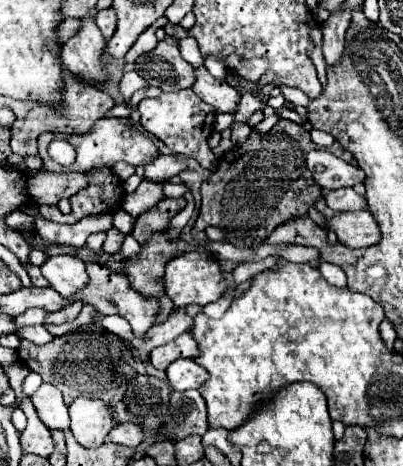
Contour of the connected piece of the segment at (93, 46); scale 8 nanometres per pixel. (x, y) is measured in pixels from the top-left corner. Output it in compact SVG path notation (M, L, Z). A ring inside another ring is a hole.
M85 17L81 21L83 29L77 35L73 35L69 41L65 41L61 47L63 67L71 71L77 79L89 83L105 83L109 71L101 57L107 41L99 33L99 27L95 25L93 17Z

